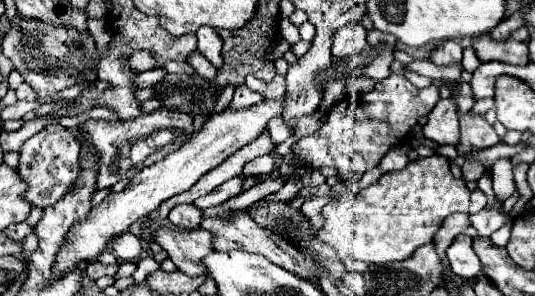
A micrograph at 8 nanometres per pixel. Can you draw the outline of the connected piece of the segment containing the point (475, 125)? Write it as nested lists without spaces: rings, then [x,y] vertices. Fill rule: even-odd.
[[[465,113],[465,115],[459,115],[459,123],[461,123],[461,137],[459,137],[455,149],[461,157],[471,151],[481,151],[481,149],[493,147],[501,141],[483,115]]]

